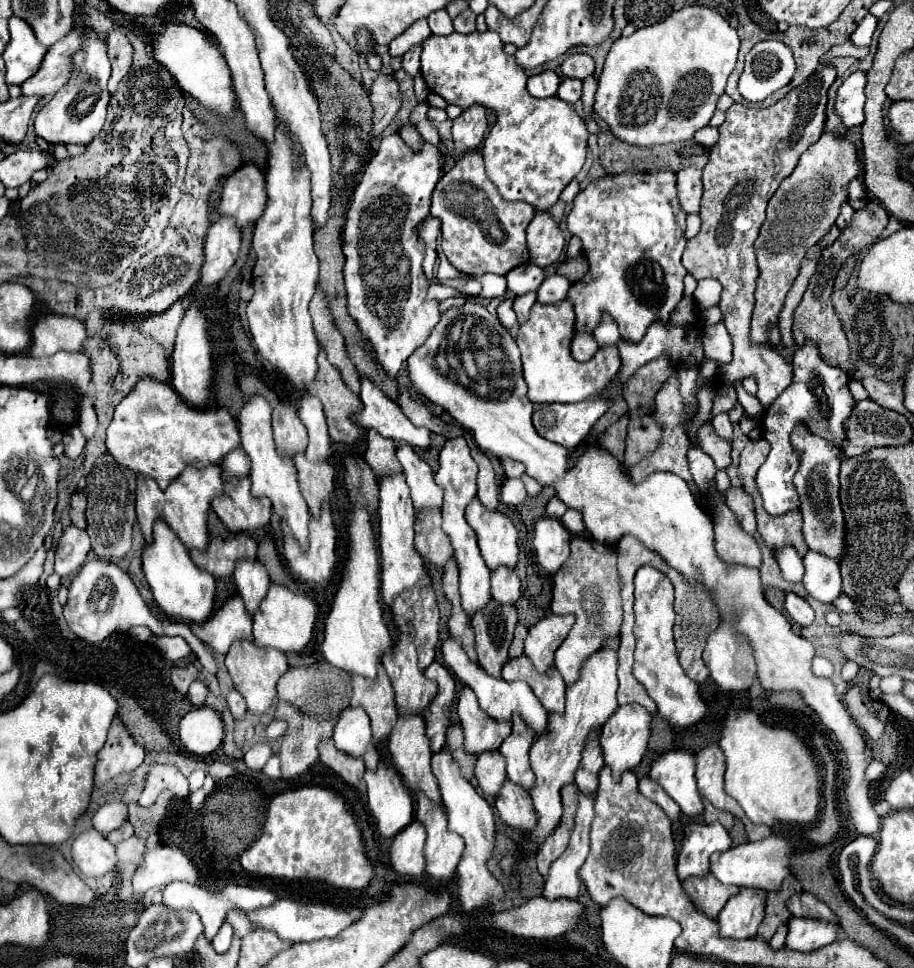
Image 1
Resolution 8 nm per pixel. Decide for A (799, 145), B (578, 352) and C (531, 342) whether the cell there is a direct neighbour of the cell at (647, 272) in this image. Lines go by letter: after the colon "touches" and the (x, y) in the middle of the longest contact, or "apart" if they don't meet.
A: touches (681, 257)
B: touches (584, 331)
C: touches (574, 313)

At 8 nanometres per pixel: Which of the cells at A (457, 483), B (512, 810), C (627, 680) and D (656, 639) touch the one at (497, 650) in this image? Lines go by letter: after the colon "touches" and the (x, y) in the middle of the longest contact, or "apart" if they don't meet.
A: touches (481, 608)
B: apart
C: apart
D: apart

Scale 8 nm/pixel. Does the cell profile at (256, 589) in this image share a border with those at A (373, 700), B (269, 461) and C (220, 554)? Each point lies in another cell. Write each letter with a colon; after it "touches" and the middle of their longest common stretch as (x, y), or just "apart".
A: apart
B: apart
C: touches (240, 559)

